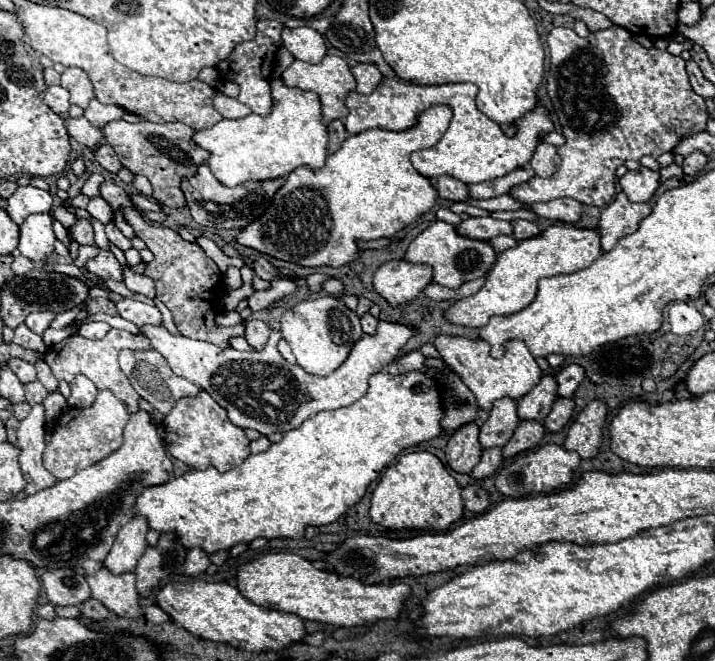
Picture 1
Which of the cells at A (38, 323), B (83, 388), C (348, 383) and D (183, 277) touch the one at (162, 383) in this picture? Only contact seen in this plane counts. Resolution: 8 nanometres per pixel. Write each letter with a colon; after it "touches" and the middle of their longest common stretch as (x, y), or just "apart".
A: apart
B: apart
C: touches (172, 369)
D: apart

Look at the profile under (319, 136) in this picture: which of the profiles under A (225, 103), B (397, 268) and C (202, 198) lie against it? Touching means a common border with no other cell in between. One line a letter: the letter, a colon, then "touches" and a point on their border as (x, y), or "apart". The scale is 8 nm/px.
A: touches (237, 118)
B: apart
C: touches (241, 182)

